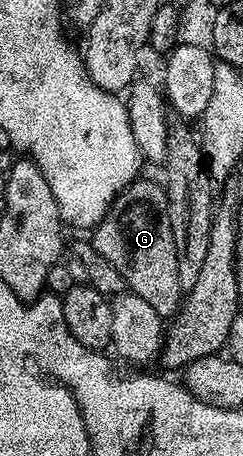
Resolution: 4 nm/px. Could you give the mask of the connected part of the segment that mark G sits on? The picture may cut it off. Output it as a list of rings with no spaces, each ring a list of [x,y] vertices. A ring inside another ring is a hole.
[[[133,180],[110,204],[106,216],[92,232],[96,251],[104,254],[124,278],[127,289],[135,292],[156,314],[170,318],[184,303],[180,273],[176,267],[176,238],[172,238],[172,222],[168,218],[165,187],[154,180]]]

